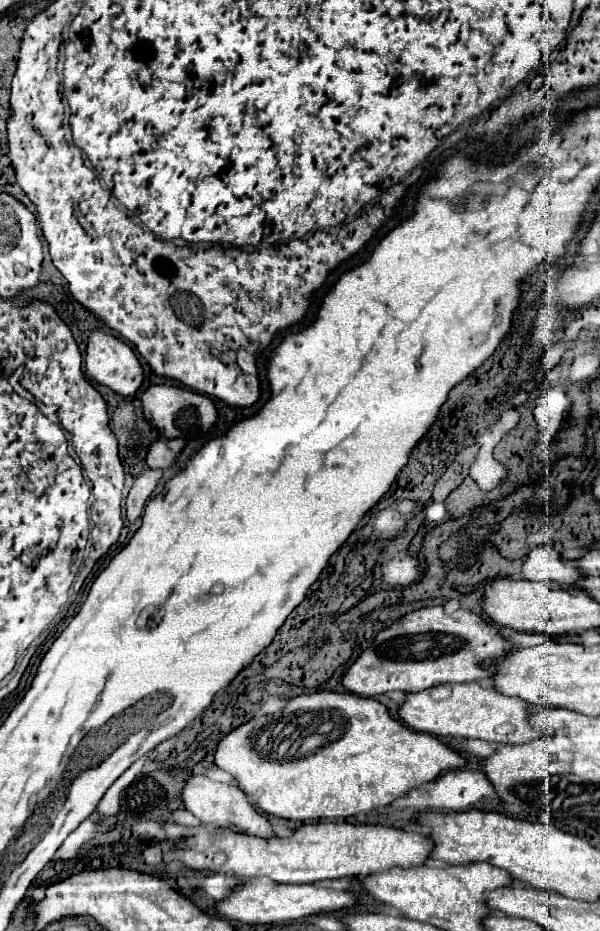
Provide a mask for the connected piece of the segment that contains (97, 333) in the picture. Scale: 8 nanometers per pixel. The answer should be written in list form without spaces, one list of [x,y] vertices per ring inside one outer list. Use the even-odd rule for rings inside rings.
[[[90,330],[88,332],[88,346],[86,346],[86,374],[90,378],[94,378],[96,382],[112,388],[116,394],[120,396],[132,396],[142,380],[144,380],[144,372],[142,366],[134,354],[134,350],[120,338],[104,332],[104,330]]]

